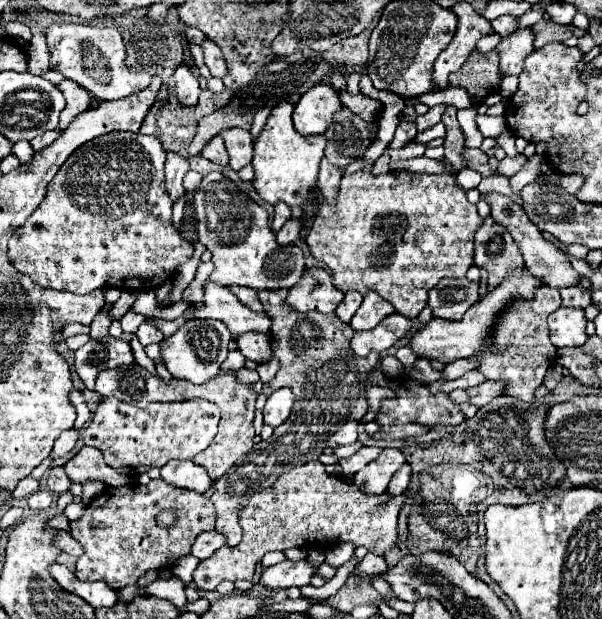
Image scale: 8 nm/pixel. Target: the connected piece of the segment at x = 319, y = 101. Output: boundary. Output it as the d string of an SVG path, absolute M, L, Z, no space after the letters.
M317 83L307 93L303 93L299 103L295 105L293 125L295 125L297 133L301 133L301 135L323 135L327 131L327 127L333 123L333 113L337 113L341 107L343 105L339 101L337 89L333 89L331 85L325 85L325 83Z

